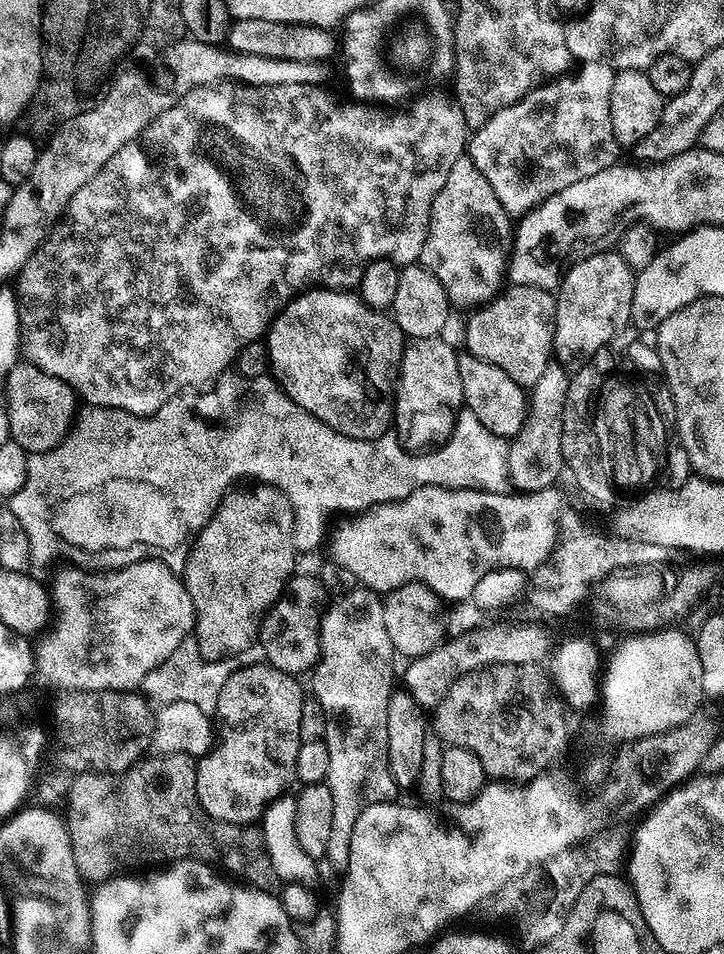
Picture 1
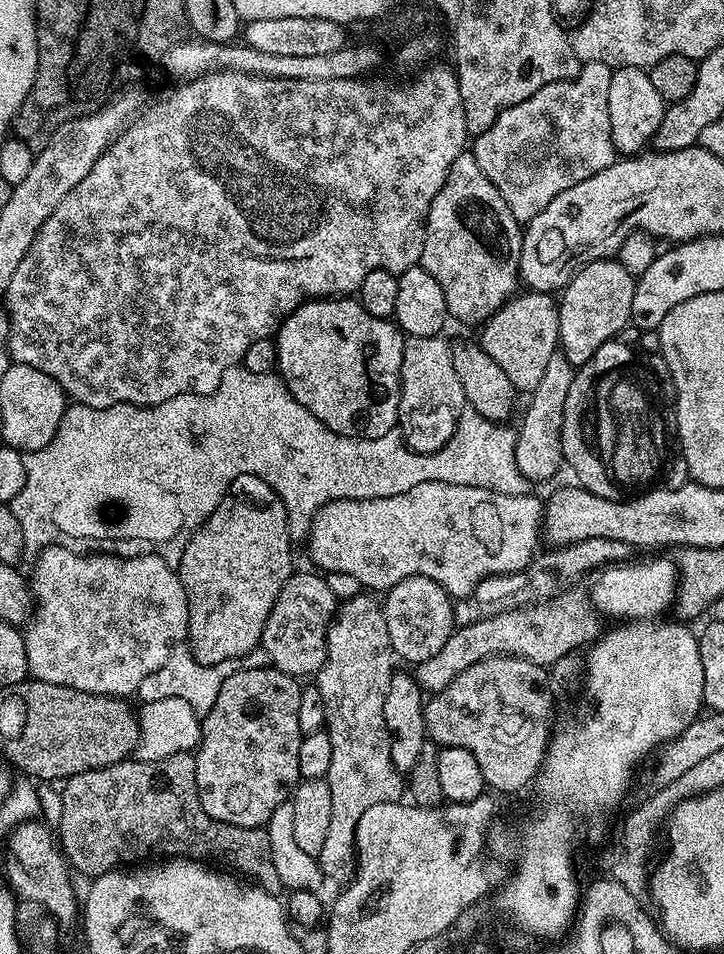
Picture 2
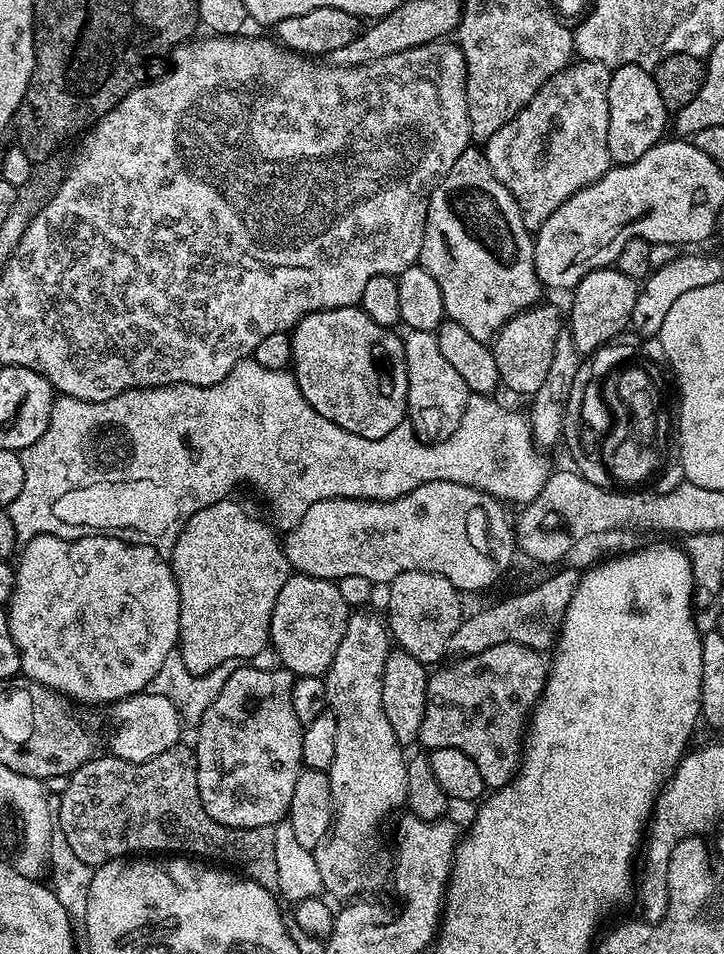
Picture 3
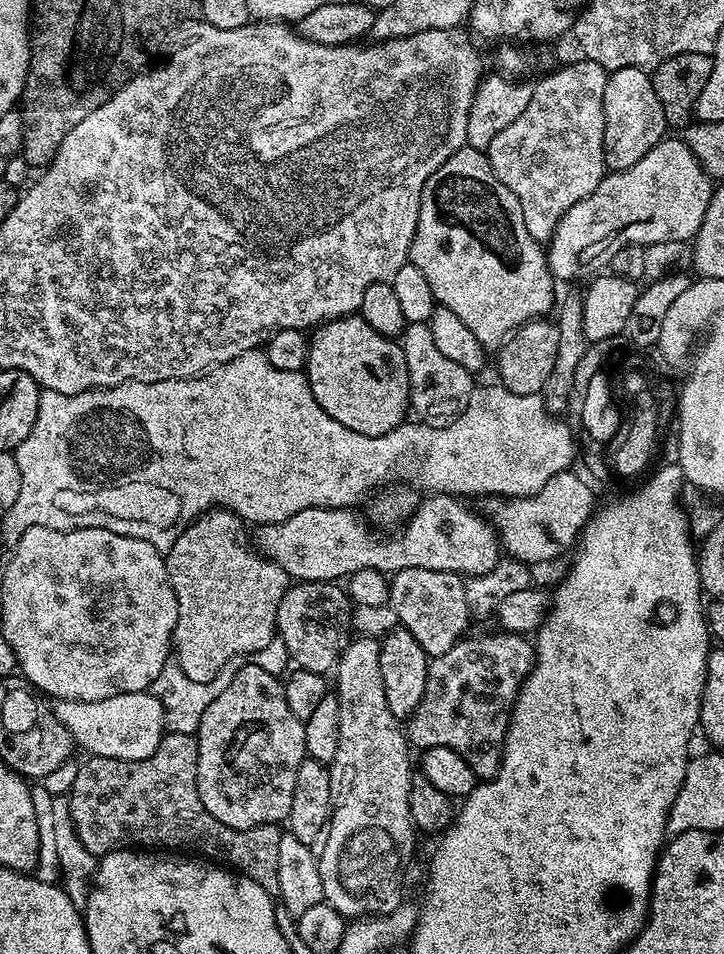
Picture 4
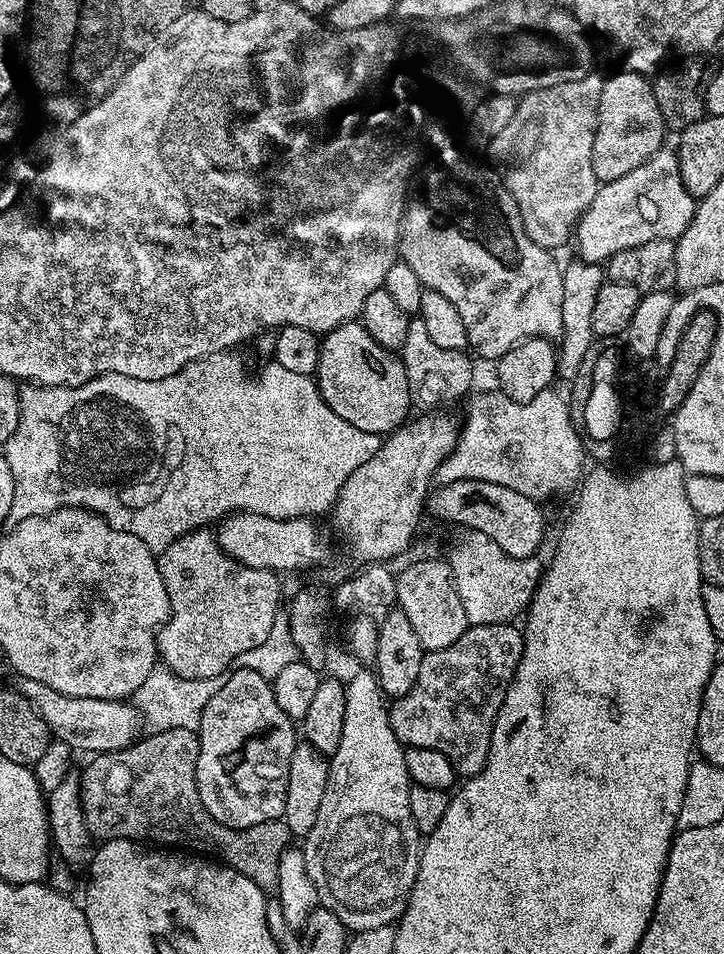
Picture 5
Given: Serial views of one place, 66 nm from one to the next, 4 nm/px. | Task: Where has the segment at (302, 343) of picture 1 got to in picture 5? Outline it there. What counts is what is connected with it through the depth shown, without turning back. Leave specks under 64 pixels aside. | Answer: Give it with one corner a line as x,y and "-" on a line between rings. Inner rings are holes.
359,322
343,324
323,333
314,379
326,406
330,406
330,410
334,410
338,418
350,422
350,426
358,426
358,430
366,430
370,434
383,437
395,432
409,419
408,408
411,409
413,403
403,360
393,349
378,346
378,342
374,342
370,334
366,334
363,324

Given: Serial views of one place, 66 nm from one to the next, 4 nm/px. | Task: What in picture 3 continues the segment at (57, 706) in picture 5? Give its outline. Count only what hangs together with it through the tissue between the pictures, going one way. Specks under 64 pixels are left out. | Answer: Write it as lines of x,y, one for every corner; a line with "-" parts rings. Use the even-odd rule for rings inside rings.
147,690
117,700
111,705
112,733
108,736
111,755
126,762
146,762
181,743
182,719
174,702

